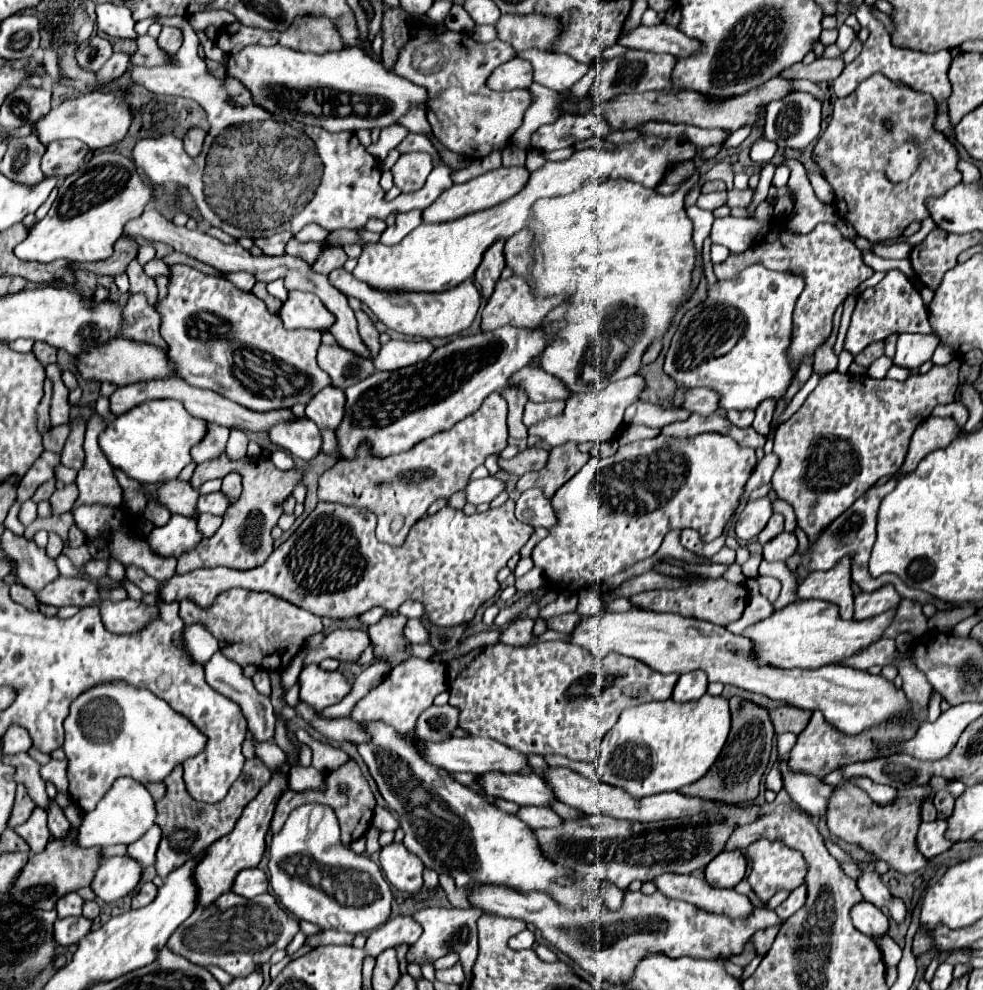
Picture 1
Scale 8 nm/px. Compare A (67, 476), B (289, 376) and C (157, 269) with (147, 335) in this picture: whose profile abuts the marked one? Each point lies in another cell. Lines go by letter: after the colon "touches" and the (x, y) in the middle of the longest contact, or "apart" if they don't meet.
A: apart
B: touches (160, 325)
C: apart

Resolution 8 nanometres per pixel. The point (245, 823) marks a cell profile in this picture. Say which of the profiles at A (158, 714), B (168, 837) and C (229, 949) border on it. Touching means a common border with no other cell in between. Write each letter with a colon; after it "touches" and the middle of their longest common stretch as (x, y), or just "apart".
A: apart
B: touches (238, 818)
C: touches (215, 900)

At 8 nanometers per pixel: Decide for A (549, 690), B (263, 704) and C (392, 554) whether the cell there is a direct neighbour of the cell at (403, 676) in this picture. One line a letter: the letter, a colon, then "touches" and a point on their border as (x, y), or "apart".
A: touches (447, 676)
B: apart
C: apart

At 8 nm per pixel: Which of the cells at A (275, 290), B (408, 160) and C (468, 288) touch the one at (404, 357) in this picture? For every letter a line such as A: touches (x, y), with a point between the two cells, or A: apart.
A: apart
B: apart
C: touches (414, 337)

